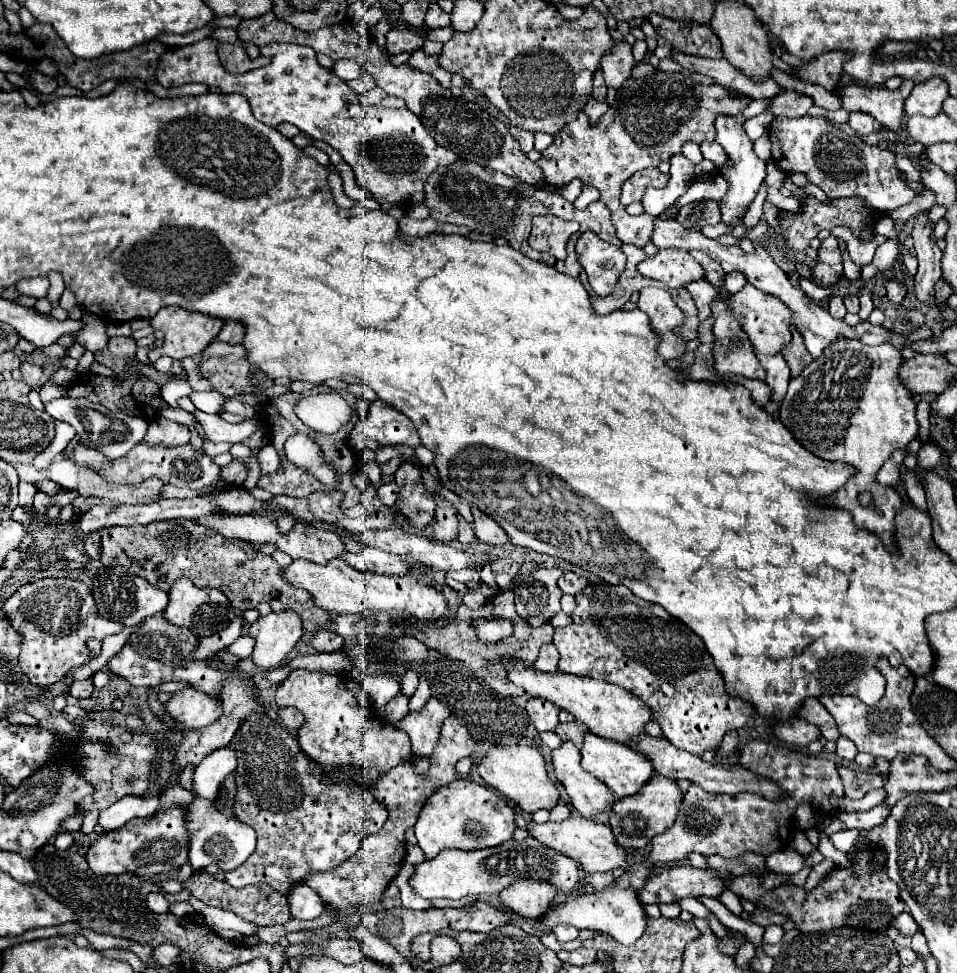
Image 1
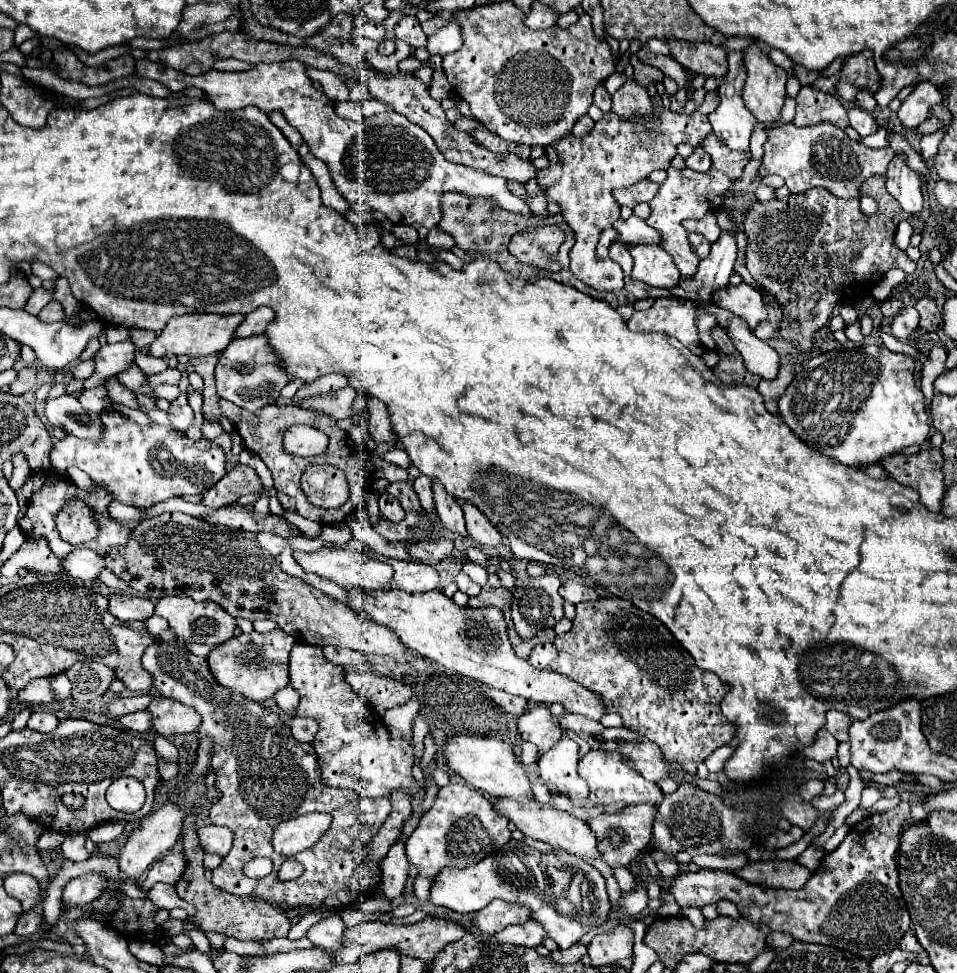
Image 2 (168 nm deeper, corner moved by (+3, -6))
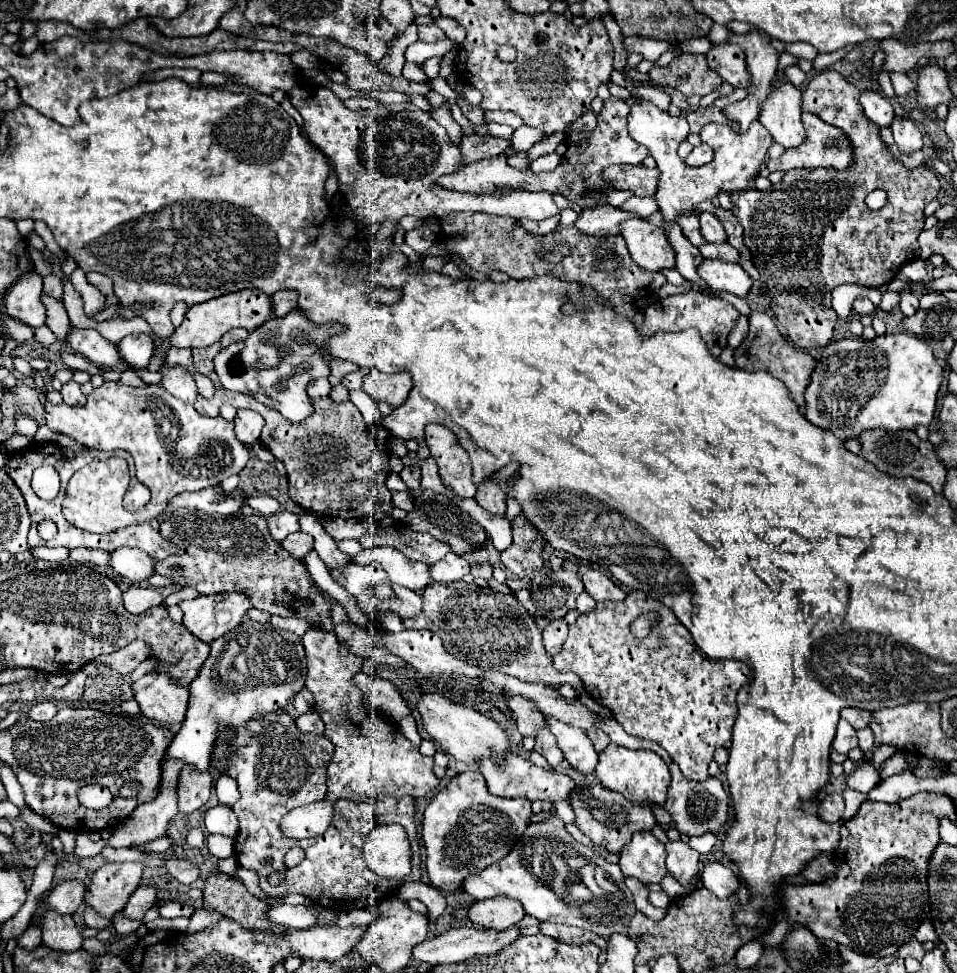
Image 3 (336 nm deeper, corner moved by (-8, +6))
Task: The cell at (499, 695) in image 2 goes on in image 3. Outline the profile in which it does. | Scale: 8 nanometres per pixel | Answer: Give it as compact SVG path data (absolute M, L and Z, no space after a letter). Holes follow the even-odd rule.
M507 697L507 703L517 717L519 733L535 737L535 733L545 725L545 717L537 705L527 697Z

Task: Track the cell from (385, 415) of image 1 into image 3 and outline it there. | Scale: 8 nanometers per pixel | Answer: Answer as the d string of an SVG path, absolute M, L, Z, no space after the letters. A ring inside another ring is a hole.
M371 369L365 377L365 391L375 401L385 401L393 409L397 409L399 405L403 405L411 391L411 377L407 377L407 373L387 375L379 373L379 369Z

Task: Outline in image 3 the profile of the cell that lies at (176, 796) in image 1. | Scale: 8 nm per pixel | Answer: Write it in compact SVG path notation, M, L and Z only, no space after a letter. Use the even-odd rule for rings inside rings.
M105 863L97 869L89 881L85 903L91 905L99 915L113 917L121 911L129 899L129 895L137 889L141 881L145 865L143 863Z

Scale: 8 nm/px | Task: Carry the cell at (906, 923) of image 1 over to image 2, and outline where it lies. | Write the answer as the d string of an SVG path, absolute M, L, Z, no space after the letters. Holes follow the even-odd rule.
M910 929L904 937L902 937L902 941L900 941L900 945L898 945L902 951L912 951L912 953L918 953L918 951L922 951L922 945L918 943L918 939L916 939L916 935L914 935L914 931Z

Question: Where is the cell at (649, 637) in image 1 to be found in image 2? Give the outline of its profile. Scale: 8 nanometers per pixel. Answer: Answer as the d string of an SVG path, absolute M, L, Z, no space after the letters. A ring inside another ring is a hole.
M612 597L576 605L572 629L564 635L556 635L554 645L558 649L558 657L552 661L550 669L600 695L606 713L618 713L624 727L656 743L670 765L680 765L686 773L696 775L698 763L734 739L736 729L720 711L720 701L728 693L728 687L720 677L716 677L716 673L698 669L694 659L680 647L672 633L656 617L634 607L632 601Z

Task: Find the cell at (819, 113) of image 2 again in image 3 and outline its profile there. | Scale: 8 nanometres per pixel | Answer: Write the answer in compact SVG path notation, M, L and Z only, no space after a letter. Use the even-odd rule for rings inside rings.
M827 69L827 71L817 73L817 75L809 81L809 85L805 87L805 91L803 91L803 111L821 117L825 123L831 123L831 125L843 129L843 131L851 137L851 143L855 145L855 165L853 165L851 169L845 169L843 173L835 173L833 169L825 169L825 171L807 171L807 169L801 171L801 169L791 169L791 171L785 173L785 177L783 177L781 183L771 185L771 187L765 189L765 191L745 189L745 191L739 193L739 195L737 195L737 193L731 195L731 197L733 197L733 215L741 221L743 229L745 229L745 245L749 247L749 251L751 251L751 255L753 255L753 261L755 261L757 269L761 271L763 281L765 281L767 287L769 287L769 293L771 293L771 297L775 299L773 311L775 311L775 315L777 315L777 321L787 329L787 335L791 337L791 341L795 343L795 347L807 349L807 351L809 351L809 349L823 349L823 347L829 345L829 341L833 339L833 327L835 327L835 323L837 323L837 313L835 313L833 307L831 307L831 293L833 293L835 287L839 287L839 285L843 285L843 283L857 283L857 285L863 285L863 287L881 287L881 285L889 283L891 279L895 279L895 275L901 271L901 267L903 267L905 263L909 263L909 261L913 261L913 259L919 257L919 243L917 243L917 237L919 237L919 233L921 233L921 229L923 229L923 221L925 221L923 209L925 209L925 205L927 205L929 201L933 201L933 199L937 197L937 193L939 193L939 179L933 175L933 171L931 171L929 167L921 165L921 167L909 171L909 169L905 169L905 165L903 165L899 159L895 159L891 153L887 153L887 145L885 145L885 143L881 141L881 137L879 137L879 127L877 127L875 123L867 121L867 117L863 115L863 109L861 109L861 105L859 105L859 93L861 93L861 91L859 91L853 83L849 83L843 75L839 75L839 73L833 71L833 69ZM875 189L887 191L887 197L889 197L889 199L887 199L887 205L885 205L883 209L879 209L879 211L873 211L873 209L869 209L869 207L865 205L867 193L869 193L869 191L875 191Z

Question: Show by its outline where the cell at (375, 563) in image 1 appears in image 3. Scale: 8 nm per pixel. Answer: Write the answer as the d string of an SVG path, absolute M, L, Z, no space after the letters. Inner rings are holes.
M447 553L441 561L437 561L435 565L429 567L431 579L439 581L439 583L459 581L467 573L469 573L469 563L457 553Z

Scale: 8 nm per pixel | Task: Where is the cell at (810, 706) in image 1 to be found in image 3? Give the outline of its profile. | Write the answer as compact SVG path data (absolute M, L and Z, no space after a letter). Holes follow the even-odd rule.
M847 707L841 711L841 717L847 719L855 729L861 729L861 727L867 727L869 721L871 721L871 713L869 711L863 711L863 709L853 709L853 707Z

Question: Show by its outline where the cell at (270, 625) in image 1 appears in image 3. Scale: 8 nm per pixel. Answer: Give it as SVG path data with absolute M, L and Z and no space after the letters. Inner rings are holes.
M243 621L211 643L211 653L205 659L199 677L189 685L191 699L187 719L171 741L167 755L183 759L197 769L209 769L209 759L217 731L225 725L241 725L261 713L277 711L305 685L305 651L301 639L273 627L271 623Z

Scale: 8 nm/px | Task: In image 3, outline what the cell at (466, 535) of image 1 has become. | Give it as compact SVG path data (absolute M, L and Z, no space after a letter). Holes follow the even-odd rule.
M427 425L425 441L439 465L439 475L445 485L459 497L473 497L477 487L471 481L469 455L457 445L457 437L443 425Z

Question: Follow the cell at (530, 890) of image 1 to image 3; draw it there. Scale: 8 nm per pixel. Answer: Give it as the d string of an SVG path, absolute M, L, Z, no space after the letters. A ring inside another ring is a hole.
M499 895L493 899L475 901L469 907L467 915L479 927L503 931L503 929L519 923L525 917L525 909L519 901L513 901L507 895Z

